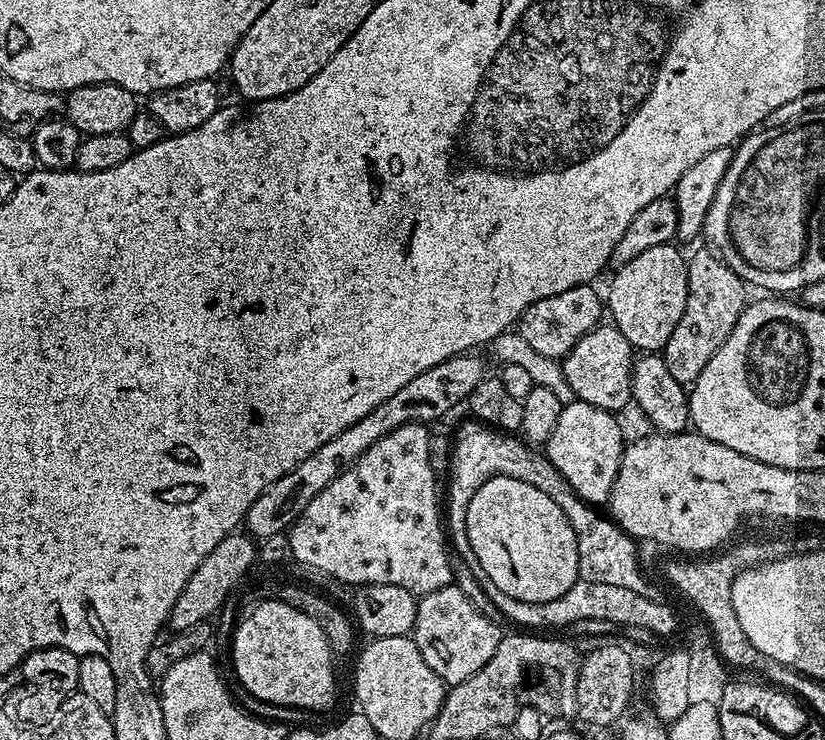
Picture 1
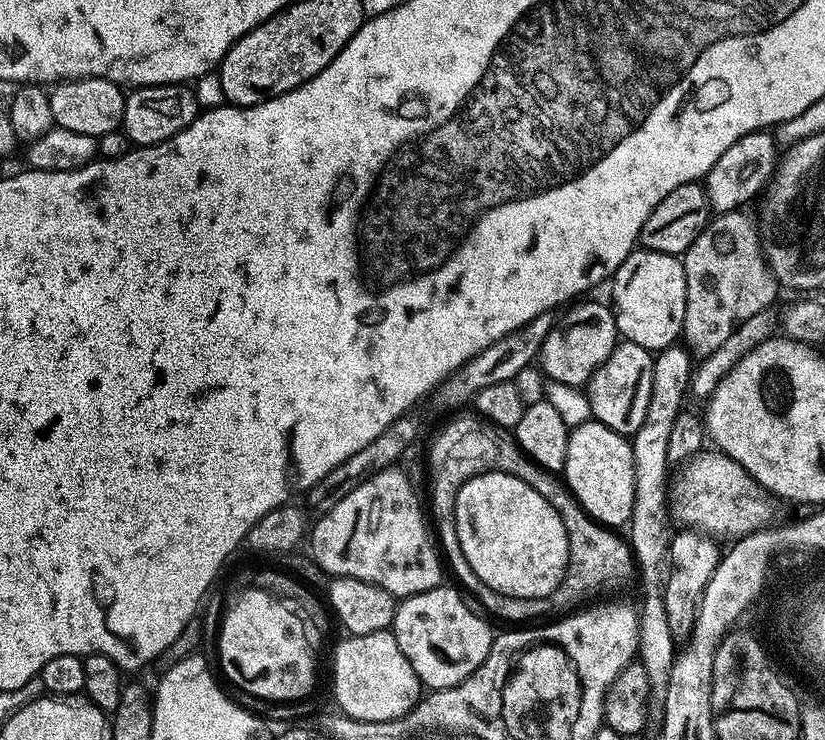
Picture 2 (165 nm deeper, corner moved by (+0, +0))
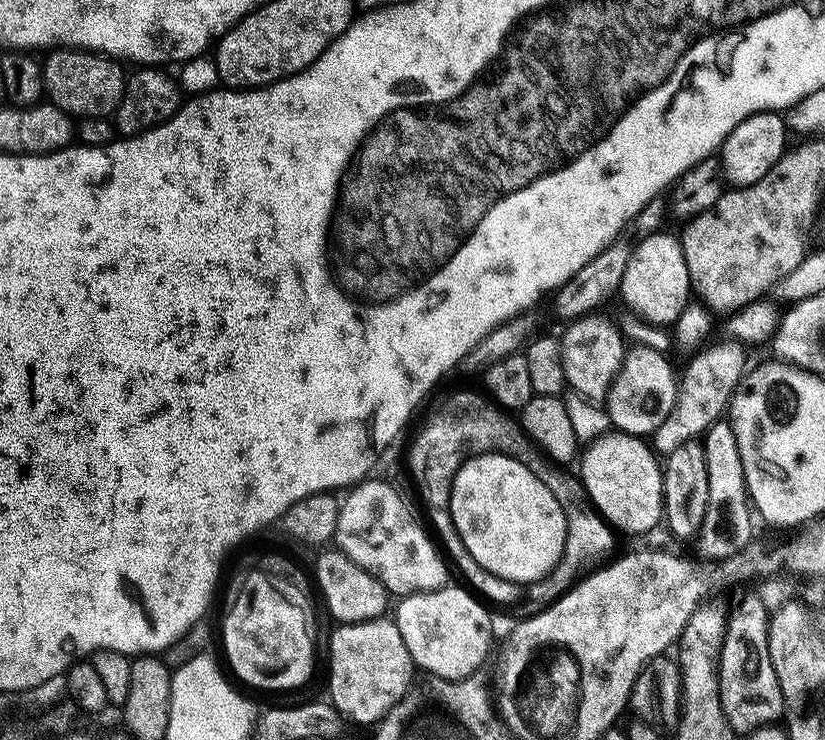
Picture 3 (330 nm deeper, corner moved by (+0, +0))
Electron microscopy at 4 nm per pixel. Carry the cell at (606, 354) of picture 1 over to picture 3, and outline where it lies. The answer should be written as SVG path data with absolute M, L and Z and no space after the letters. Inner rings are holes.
M636 346L633 347L633 349L633 352L631 349L631 351L625 355L624 365L620 368L620 373L616 377L615 383L612 384L611 391L608 392L606 397L606 411L613 429L619 430L626 436L648 438L667 421L668 416L671 416L675 410L678 372L677 369L672 369L671 362L667 360L669 357L665 355L665 353L643 346Z

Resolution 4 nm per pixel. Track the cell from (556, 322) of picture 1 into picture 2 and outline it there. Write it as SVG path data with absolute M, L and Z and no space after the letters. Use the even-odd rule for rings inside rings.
M585 299L567 309L568 313L548 328L544 344L540 347L539 367L548 380L558 380L577 386L587 385L593 370L605 360L618 343L615 311L607 303Z

